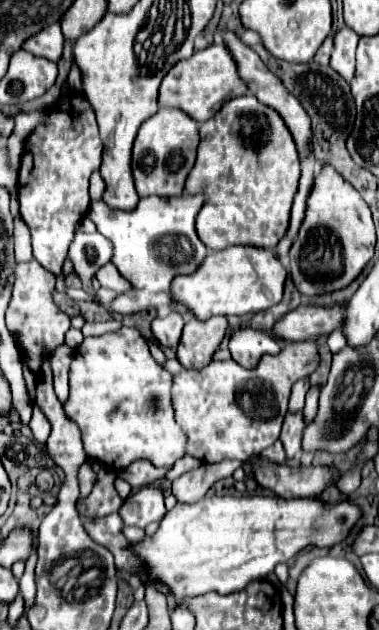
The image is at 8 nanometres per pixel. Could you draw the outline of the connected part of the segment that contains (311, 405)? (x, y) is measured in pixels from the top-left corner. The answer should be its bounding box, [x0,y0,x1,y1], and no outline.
[304,387,318,425]

